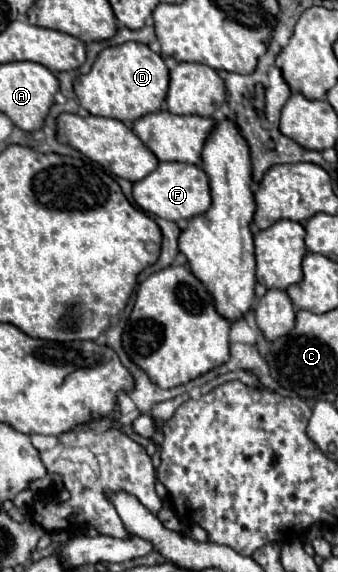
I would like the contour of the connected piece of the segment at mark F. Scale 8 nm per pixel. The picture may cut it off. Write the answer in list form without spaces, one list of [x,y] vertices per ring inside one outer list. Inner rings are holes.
[[[161,162],[155,172],[151,172],[147,178],[133,184],[133,198],[135,202],[145,210],[165,220],[189,220],[193,216],[199,216],[209,210],[211,206],[211,190],[209,190],[209,178],[203,172],[201,166],[195,164],[183,164],[183,162]]]

